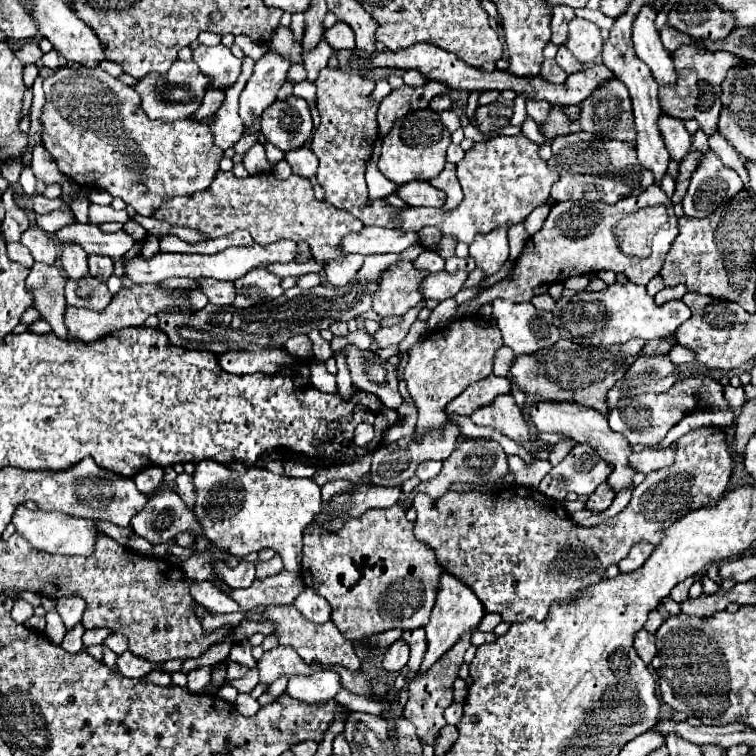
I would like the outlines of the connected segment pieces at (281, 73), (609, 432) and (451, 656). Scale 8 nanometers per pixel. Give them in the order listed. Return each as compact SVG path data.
M267 51L255 63L253 75L241 91L239 103L239 115L245 121L245 127L249 127L253 119L259 117L277 99L277 91L287 81L289 67L291 61L275 51Z
M535 401L529 407L529 419L535 423L535 427L539 431L553 431L553 433L565 433L567 437L571 437L575 443L587 443L591 445L605 461L609 461L615 469L609 475L609 485L615 491L621 491L623 487L633 483L633 475L635 471L627 465L627 457L631 455L631 445L625 441L625 437L621 433L615 433L609 423L607 417L603 417L599 411L591 409L591 407L581 407L579 403L563 403L563 401Z
M473 631L465 633L465 637L461 637L461 641L457 641L457 645L453 645L453 649L449 649L449 653L445 653L445 657L441 657L441 661L437 661L433 669L429 669L429 673L419 673L409 681L409 701L403 715L417 727L419 739L423 743L435 743L435 739L439 737L439 729L447 725L443 711L453 703L453 683L459 675L459 667L463 665L463 655L471 645L471 633Z

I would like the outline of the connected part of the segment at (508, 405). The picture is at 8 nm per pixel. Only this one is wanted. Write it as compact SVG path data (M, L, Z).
M501 395L495 397L489 405L475 409L471 413L471 421L475 425L485 425L491 427L509 439L517 443L527 443L529 441L529 425L523 419L521 409L517 407L513 395Z

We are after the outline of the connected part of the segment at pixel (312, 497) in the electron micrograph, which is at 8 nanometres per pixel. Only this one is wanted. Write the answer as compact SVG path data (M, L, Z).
M213 459L201 461L195 467L193 473L193 485L195 485L195 505L193 513L197 521L203 527L203 537L215 547L211 551L197 551L193 553L181 569L193 577L193 581L215 581L215 585L223 591L229 593L231 587L223 583L223 579L213 571L215 561L225 561L229 555L233 557L245 557L249 553L257 553L265 547L273 549L275 553L281 555L285 563L285 571L297 573L301 567L301 547L303 547L303 529L315 521L317 513L321 513L321 489L313 479L291 479L287 475L275 475L265 469L245 469L245 465L221 465Z

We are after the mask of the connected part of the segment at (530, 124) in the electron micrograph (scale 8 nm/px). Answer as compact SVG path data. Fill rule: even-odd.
M527 117L525 121L523 121L523 125L521 125L521 133L529 139L529 141L533 141L533 143L537 143L537 145L541 145L545 139L543 139L543 135L539 133L539 125L531 119L531 117Z

